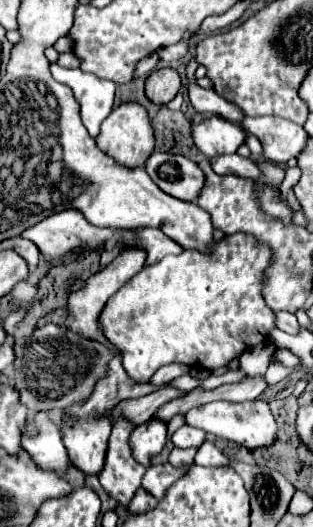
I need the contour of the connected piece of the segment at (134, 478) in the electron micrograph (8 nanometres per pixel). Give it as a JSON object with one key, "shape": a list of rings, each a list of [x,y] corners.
{"shape":[[[124,417],[116,421],[112,427],[110,439],[108,439],[108,451],[106,451],[106,463],[102,473],[98,475],[100,485],[104,491],[116,499],[120,505],[128,505],[134,497],[136,489],[140,487],[144,467],[132,457],[132,449],[128,445],[128,437],[132,435],[132,429],[136,425],[128,425]]]}

